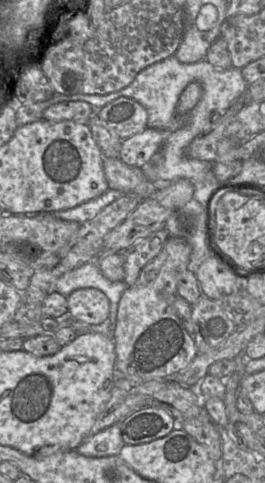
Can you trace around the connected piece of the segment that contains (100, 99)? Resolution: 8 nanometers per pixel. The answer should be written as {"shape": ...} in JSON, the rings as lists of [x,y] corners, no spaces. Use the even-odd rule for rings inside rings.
{"shape":[[[173,54],[144,68],[136,75],[131,84],[116,92],[104,95],[55,93],[50,99],[42,102],[16,103],[16,122],[18,126],[21,126],[43,119],[44,110],[60,102],[84,101],[94,109],[99,109],[119,97],[132,98],[147,110],[149,128],[170,132],[167,133],[166,140],[151,161],[141,167],[147,179],[157,183],[187,178],[194,183],[196,195],[199,195],[201,189],[212,188],[220,182],[214,175],[212,162],[188,158],[185,151],[194,138],[209,133],[214,128],[215,123],[245,93],[248,87],[249,84],[239,68],[233,66],[228,69],[217,68],[206,59],[194,63],[182,63]],[[191,82],[201,84],[203,87],[202,97],[186,116],[179,116],[176,113],[179,97]]]}

